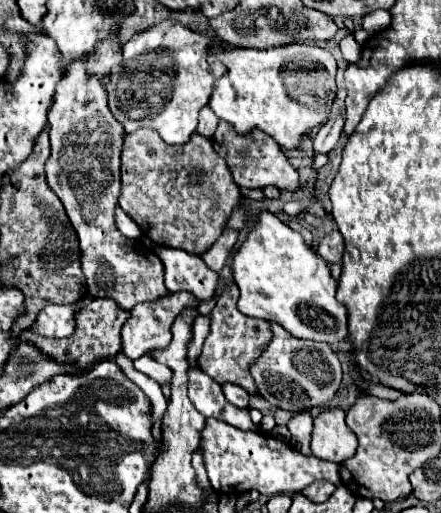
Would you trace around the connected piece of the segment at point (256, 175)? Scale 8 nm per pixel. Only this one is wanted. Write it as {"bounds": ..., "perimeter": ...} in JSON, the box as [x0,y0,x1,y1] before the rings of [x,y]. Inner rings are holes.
{"bounds":[213,120,299,190],"perimeter":[[[221,120],[213,134],[213,148],[217,150],[219,156],[223,156],[227,160],[231,176],[233,176],[235,184],[241,188],[255,190],[255,188],[265,188],[271,184],[281,190],[297,190],[297,186],[299,186],[297,170],[289,164],[289,160],[285,158],[285,154],[279,148],[279,144],[271,136],[265,136],[265,132],[253,132],[253,136],[237,136],[235,128]],[[233,138],[241,138],[241,142],[245,142],[245,148],[239,152],[229,150],[229,146],[231,146],[229,142]]]}

